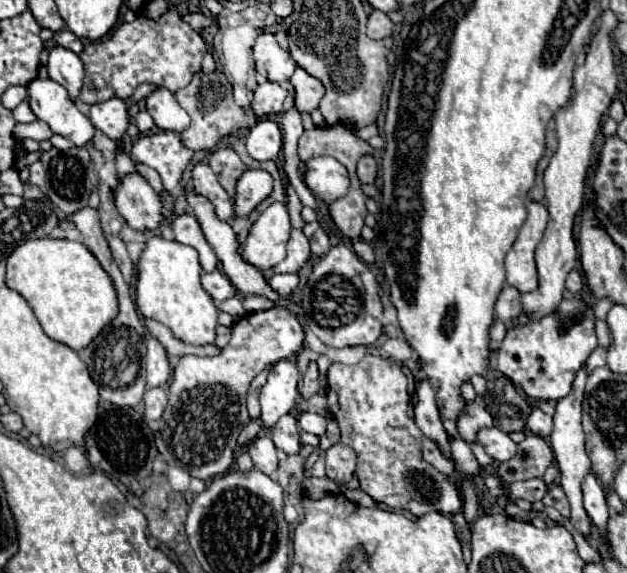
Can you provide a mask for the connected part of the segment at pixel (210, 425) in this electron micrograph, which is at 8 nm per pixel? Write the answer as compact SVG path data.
M288 309L246 313L232 325L232 339L214 357L180 357L168 389L168 405L160 419L160 435L166 441L166 463L188 471L198 479L226 473L234 463L234 447L240 431L250 423L246 393L250 381L268 365L288 359L302 349L304 331Z

